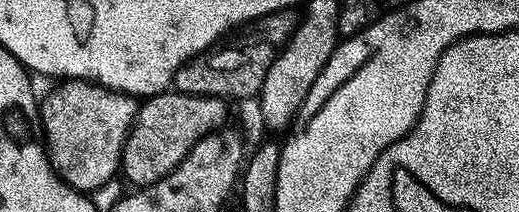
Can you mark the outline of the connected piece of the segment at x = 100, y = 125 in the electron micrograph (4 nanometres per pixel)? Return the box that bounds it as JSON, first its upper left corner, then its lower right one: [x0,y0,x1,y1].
[39,79,137,193]

